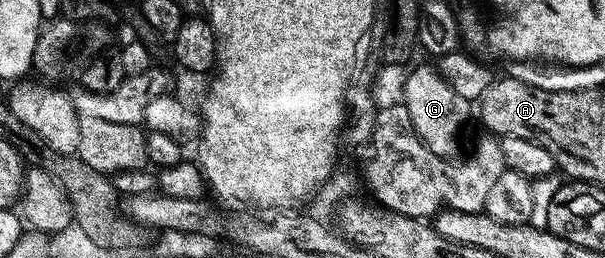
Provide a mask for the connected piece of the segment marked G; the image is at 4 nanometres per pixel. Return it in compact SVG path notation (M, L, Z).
M432 65L418 66L409 71L407 83L404 84L404 105L420 141L437 154L453 155L458 137L462 134L462 125L469 120L470 114L472 118L472 102L454 92L450 82Z

